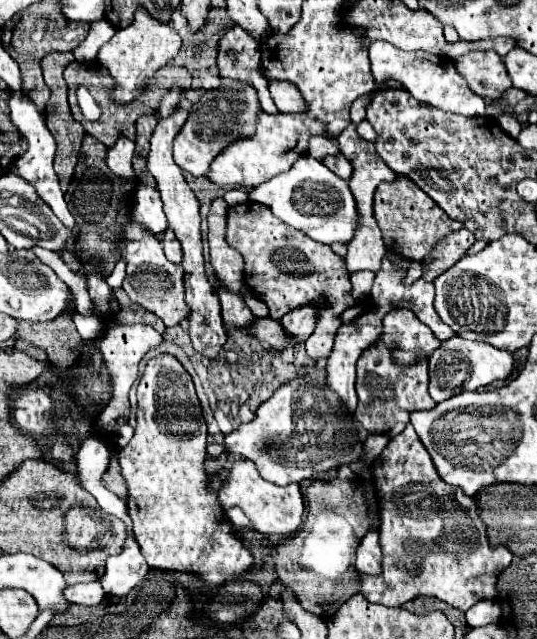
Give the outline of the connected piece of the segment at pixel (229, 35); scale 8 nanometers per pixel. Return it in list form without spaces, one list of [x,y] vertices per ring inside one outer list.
[[[231,25],[223,31],[219,45],[217,45],[217,67],[219,67],[219,77],[221,79],[239,79],[247,81],[257,87],[261,107],[270,114],[279,113],[275,107],[269,89],[267,89],[267,79],[259,75],[259,61],[261,61],[261,51],[259,43],[245,33],[239,25]]]

